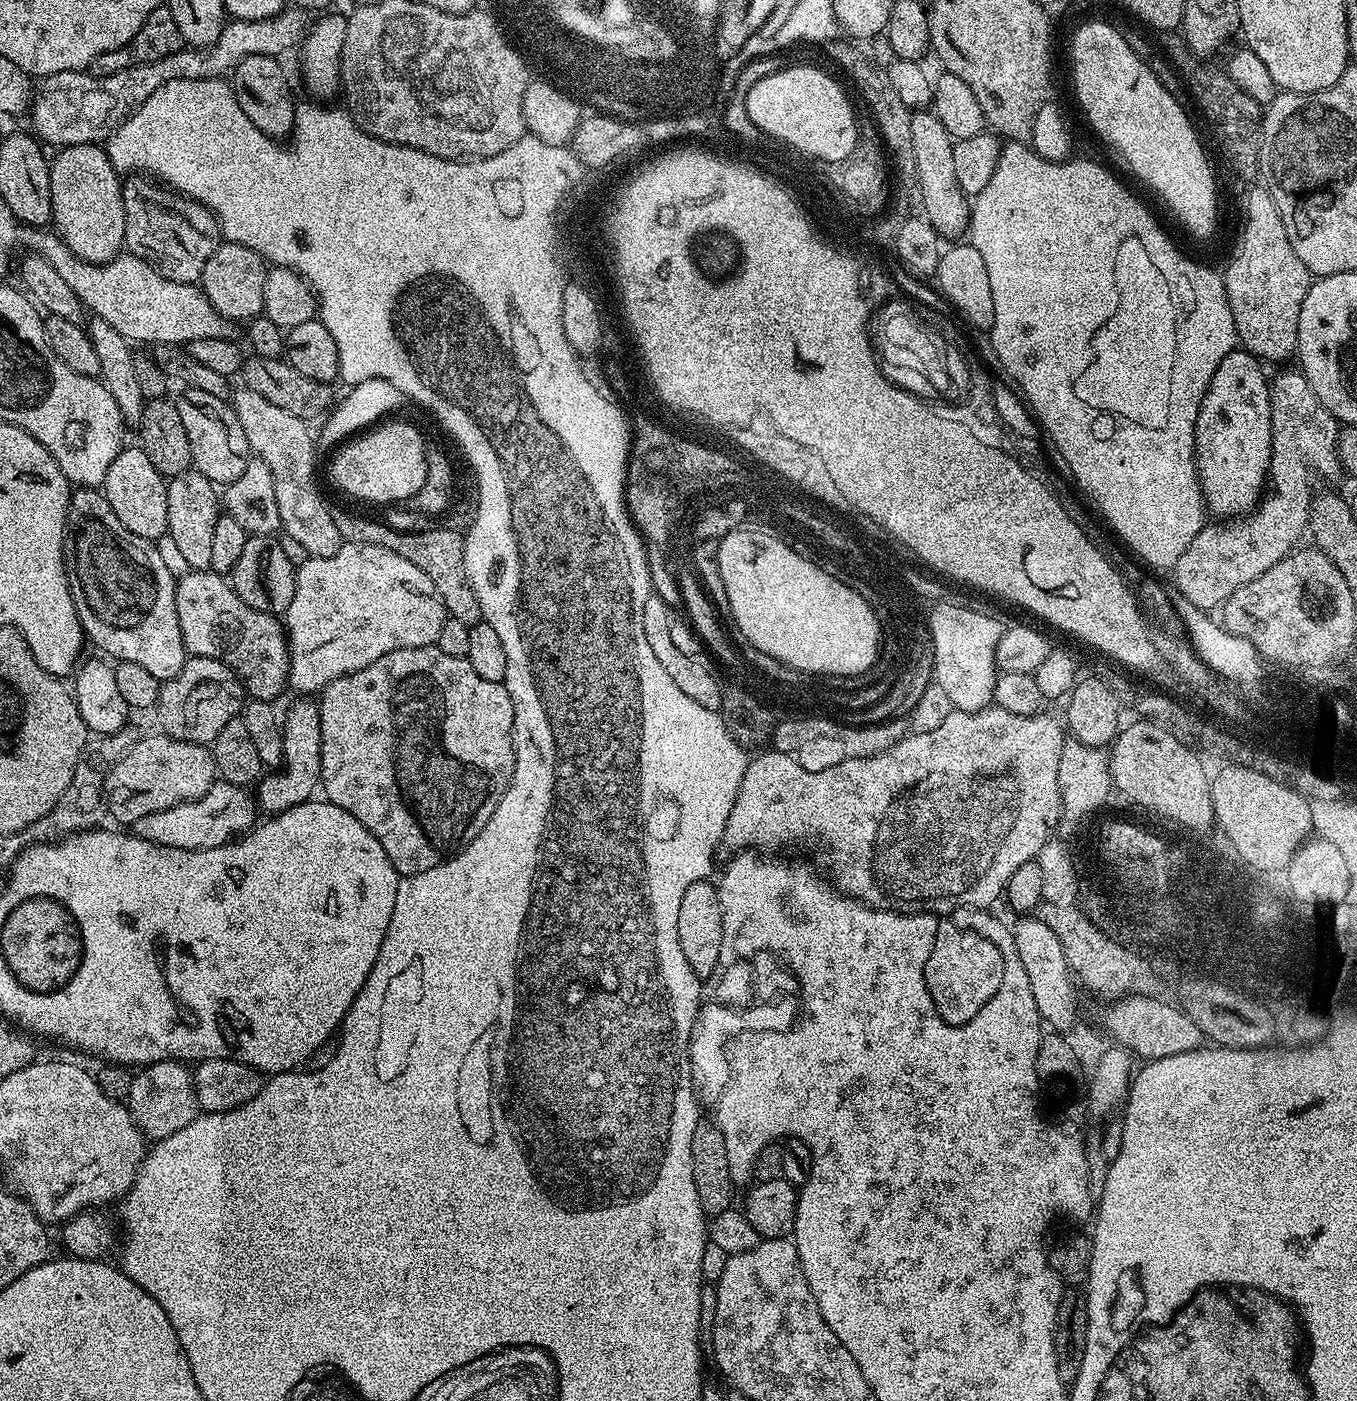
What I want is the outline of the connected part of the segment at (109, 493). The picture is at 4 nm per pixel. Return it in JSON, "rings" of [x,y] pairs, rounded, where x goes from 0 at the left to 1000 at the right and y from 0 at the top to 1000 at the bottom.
{"rings":[[[92,318],[88,320],[87,327],[81,330],[78,335],[78,341],[75,346],[77,354],[81,358],[81,364],[96,378],[96,381],[102,381],[102,384],[108,384],[113,387],[124,381],[124,370],[122,370],[122,340],[113,335],[113,330],[108,327],[105,320]]]}

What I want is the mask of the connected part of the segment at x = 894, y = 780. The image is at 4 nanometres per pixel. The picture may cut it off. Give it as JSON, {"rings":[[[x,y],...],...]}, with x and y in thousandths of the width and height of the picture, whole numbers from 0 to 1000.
{"rings":[[[733,504],[722,505],[720,508],[708,508],[702,507],[690,520],[685,523],[671,523],[665,528],[656,532],[650,538],[644,538],[641,541],[629,541],[623,544],[618,544],[618,547],[611,548],[604,547],[601,551],[598,548],[592,548],[587,543],[586,539],[571,535],[563,535],[561,540],[555,539],[551,543],[551,548],[545,559],[544,567],[541,570],[541,575],[538,578],[538,584],[535,584],[533,605],[539,607],[566,607],[568,602],[581,602],[583,600],[598,600],[602,597],[610,607],[610,620],[613,622],[612,628],[623,640],[629,640],[641,648],[653,648],[655,650],[668,650],[671,651],[682,650],[698,652],[703,648],[727,649],[734,642],[738,642],[744,624],[750,621],[756,615],[763,614],[766,607],[776,596],[775,587],[782,585],[782,571],[780,558],[780,540],[786,529],[786,522],[775,511],[769,510],[755,510],[745,508]]]}

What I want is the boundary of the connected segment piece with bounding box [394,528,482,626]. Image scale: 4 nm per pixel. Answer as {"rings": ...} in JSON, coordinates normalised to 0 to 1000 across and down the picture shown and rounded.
{"rings":[[[312,377],[308,378],[308,384],[305,378],[305,385],[298,385],[298,378],[295,378],[295,387],[290,393],[293,393],[296,398],[305,401],[305,404],[308,404],[308,407],[311,407],[311,410],[320,415],[329,439],[338,441],[338,444],[343,444],[346,447],[354,445],[351,422],[345,415],[342,403],[342,383],[340,380],[336,380],[333,377]]]}

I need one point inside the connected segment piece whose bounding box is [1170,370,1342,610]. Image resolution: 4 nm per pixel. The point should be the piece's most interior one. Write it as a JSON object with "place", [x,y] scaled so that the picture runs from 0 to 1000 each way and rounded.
{"place":[903,396]}

